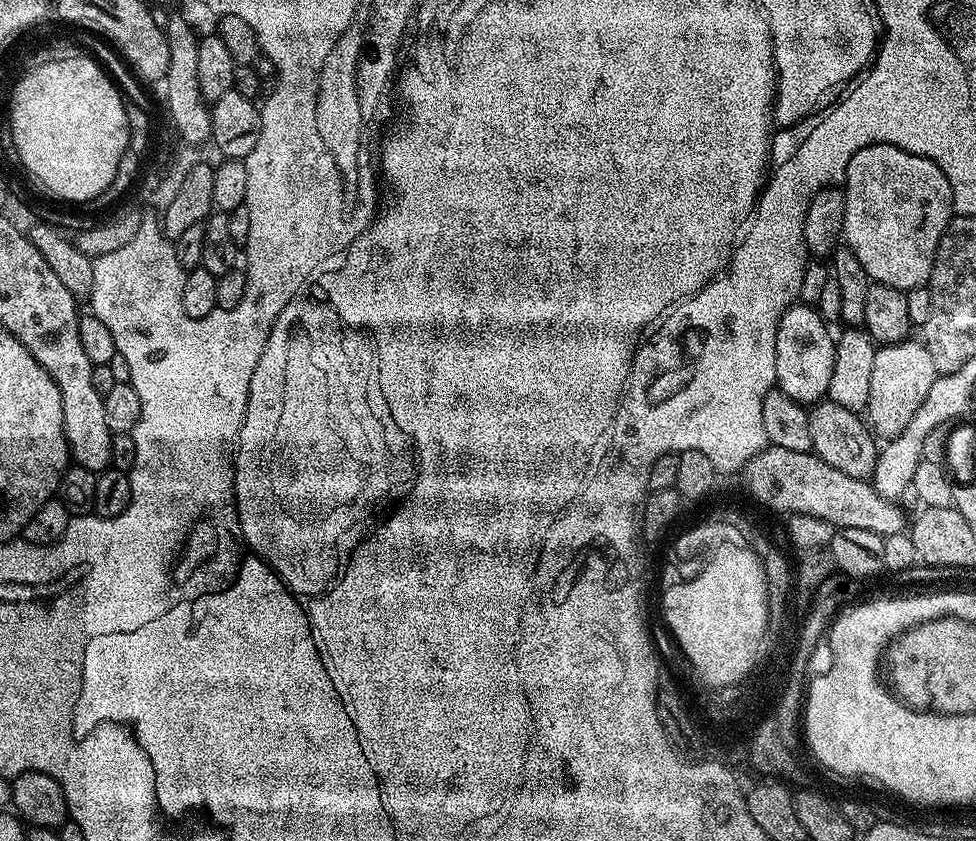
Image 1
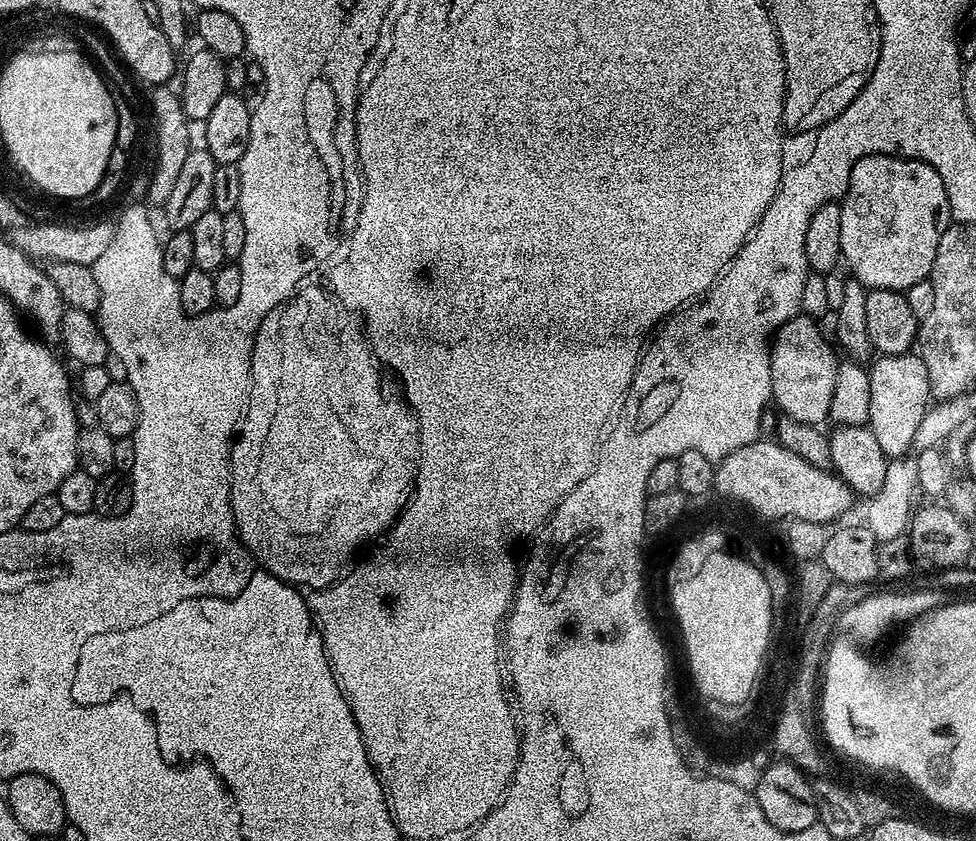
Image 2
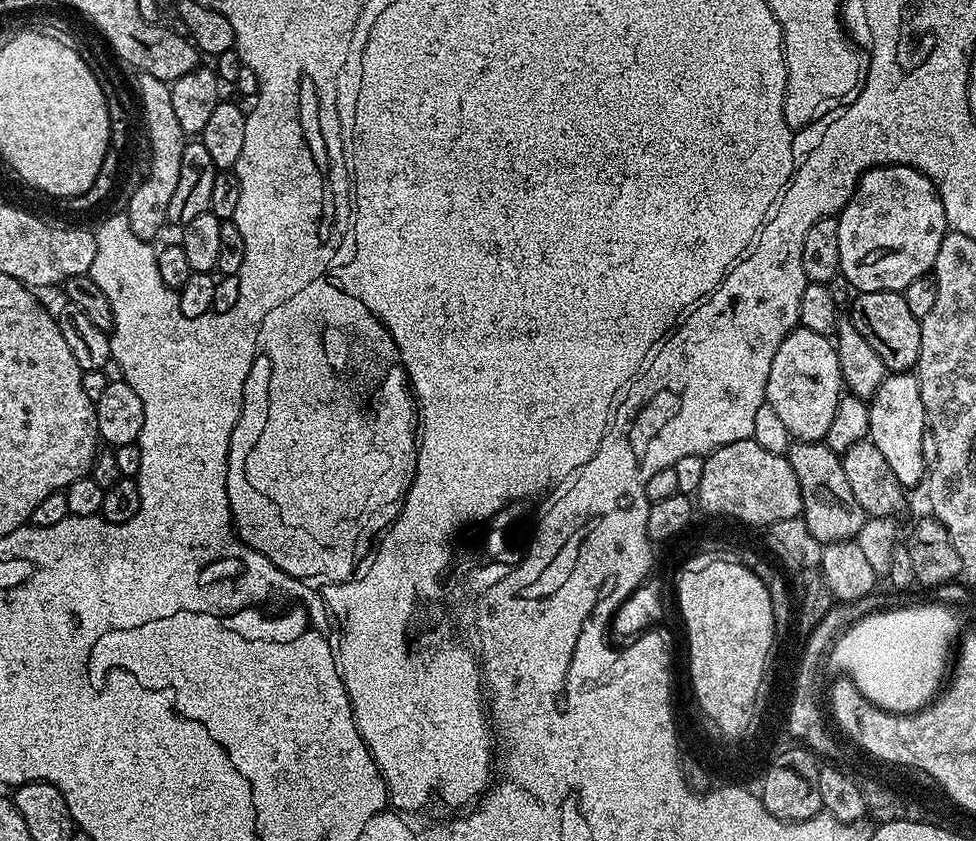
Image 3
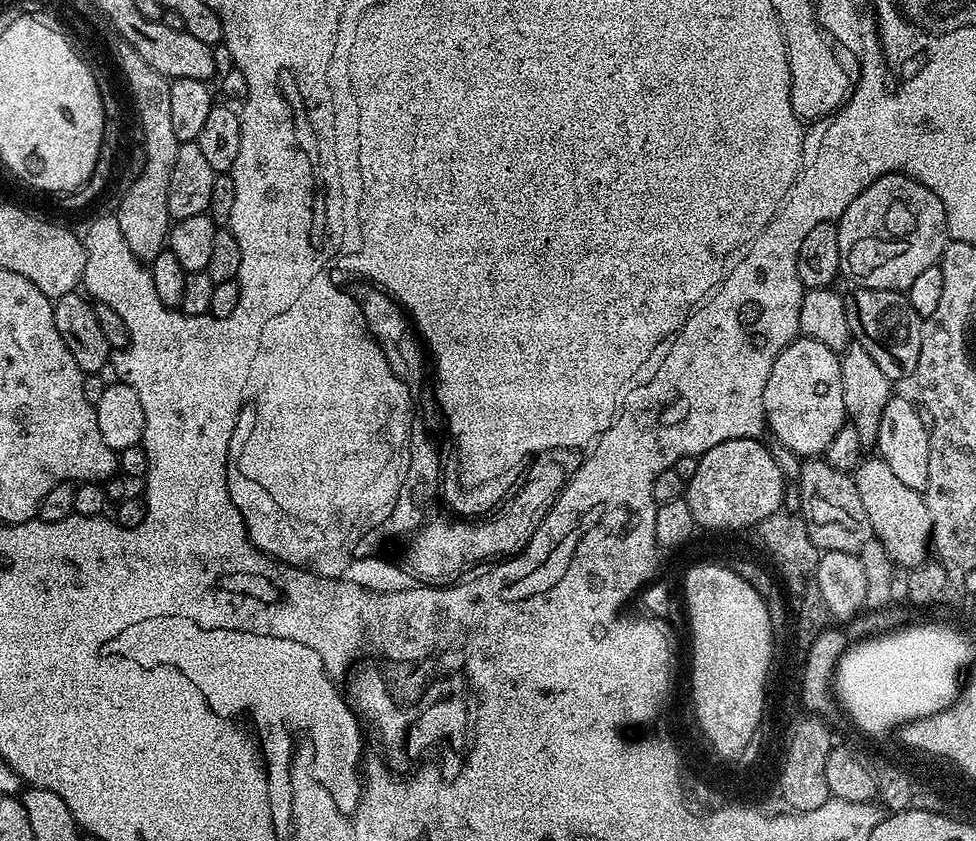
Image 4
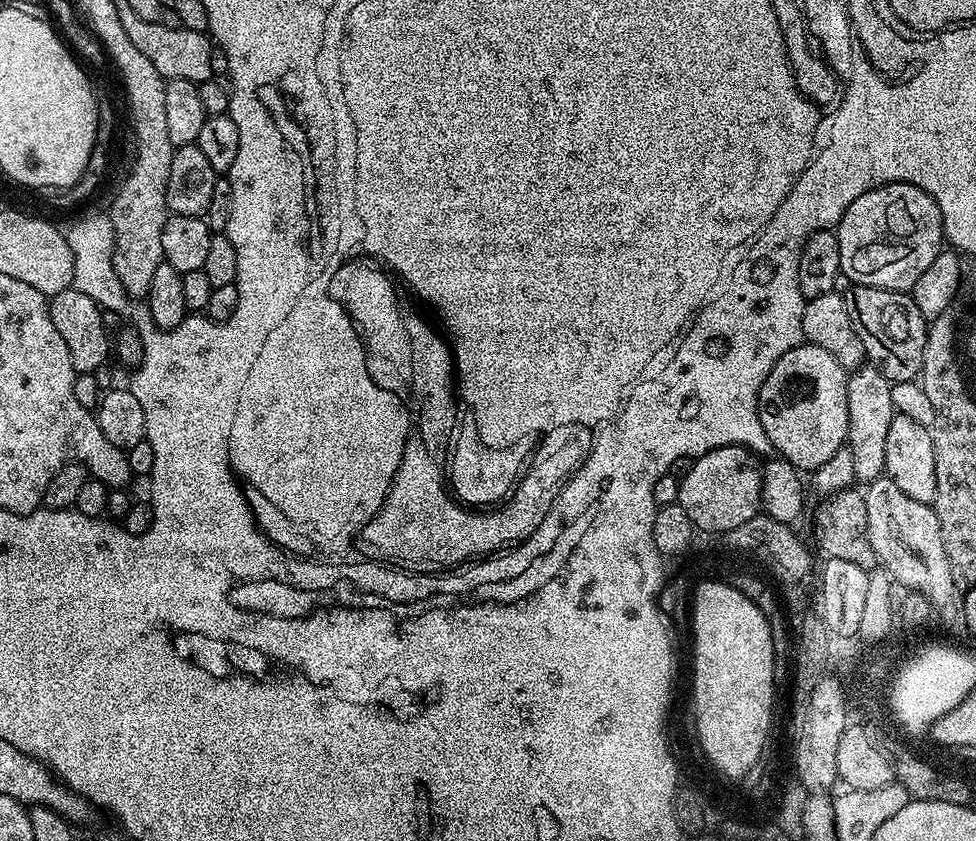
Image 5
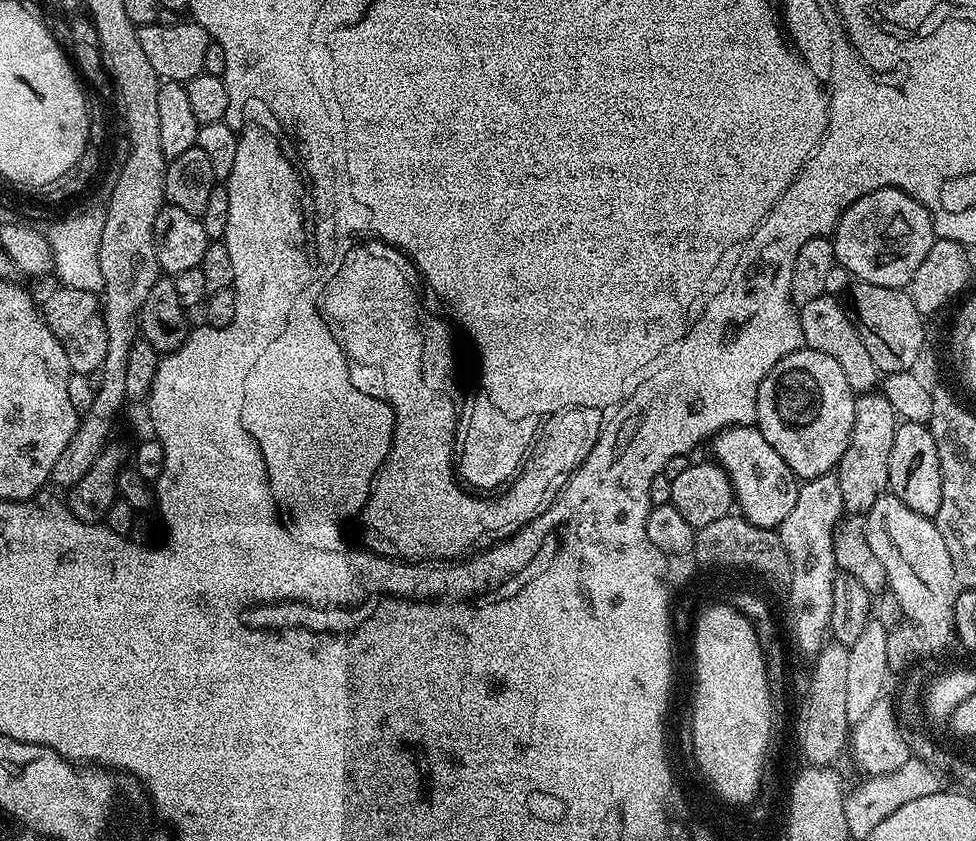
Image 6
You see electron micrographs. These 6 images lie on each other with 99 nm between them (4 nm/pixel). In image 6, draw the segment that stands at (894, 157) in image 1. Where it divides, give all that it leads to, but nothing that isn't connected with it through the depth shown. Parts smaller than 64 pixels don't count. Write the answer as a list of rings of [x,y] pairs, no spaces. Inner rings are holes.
[[[883,188],[858,198],[858,202],[854,202],[844,211],[836,224],[832,245],[836,251],[837,264],[841,264],[849,277],[855,278],[859,283],[907,289],[914,278],[914,270],[922,266],[926,253],[937,239],[930,214],[917,200],[897,188]]]

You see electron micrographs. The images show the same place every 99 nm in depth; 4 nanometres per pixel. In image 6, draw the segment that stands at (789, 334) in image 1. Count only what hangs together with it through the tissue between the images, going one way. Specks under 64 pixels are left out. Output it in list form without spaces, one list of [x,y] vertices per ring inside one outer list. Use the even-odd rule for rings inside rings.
[[[805,346],[782,358],[782,362],[778,362],[774,370],[766,374],[762,386],[758,386],[755,427],[759,428],[766,442],[770,442],[770,446],[774,446],[778,454],[782,454],[782,462],[790,466],[797,478],[801,481],[813,480],[829,475],[839,465],[842,454],[846,454],[846,446],[854,430],[856,397],[857,393],[852,391],[850,382],[846,382],[834,358]]]

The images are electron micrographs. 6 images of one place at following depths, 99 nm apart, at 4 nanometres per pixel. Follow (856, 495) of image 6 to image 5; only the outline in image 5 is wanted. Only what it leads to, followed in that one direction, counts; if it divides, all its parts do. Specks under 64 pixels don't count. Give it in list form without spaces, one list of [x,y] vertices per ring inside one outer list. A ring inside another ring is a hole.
[[[861,366],[849,375],[846,386],[846,410],[848,411],[848,438],[846,447],[854,462],[856,480],[871,482],[885,475],[886,434],[890,431],[892,417],[897,410],[891,402],[892,381],[887,380],[874,366]]]

